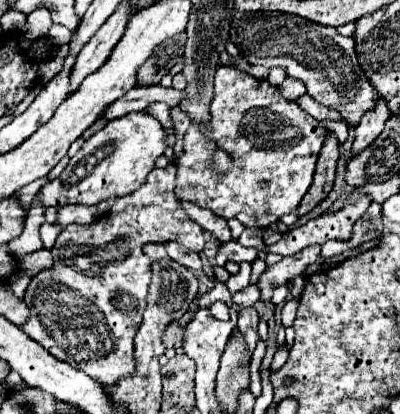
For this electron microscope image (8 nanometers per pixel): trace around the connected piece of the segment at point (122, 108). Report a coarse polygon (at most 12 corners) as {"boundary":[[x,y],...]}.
{"boundary":[[160,84],[136,86],[106,106],[102,118],[114,120],[144,110],[154,100],[172,108],[184,98]]}

